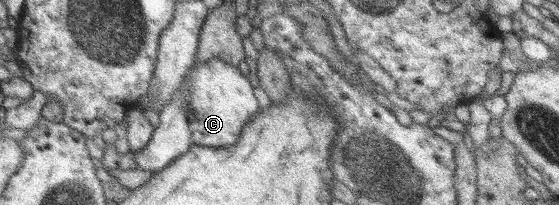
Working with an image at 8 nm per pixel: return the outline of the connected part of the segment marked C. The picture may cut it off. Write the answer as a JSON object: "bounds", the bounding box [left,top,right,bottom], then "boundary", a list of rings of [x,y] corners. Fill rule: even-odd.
{"bounds":[179,58,260,148],"boundary":[[[211,58],[205,64],[198,64],[185,74],[179,88],[184,94],[184,105],[188,110],[188,127],[195,145],[209,148],[231,146],[239,138],[243,125],[251,120],[260,108],[253,95],[252,86],[239,73],[237,66],[229,66],[218,58]]]}

